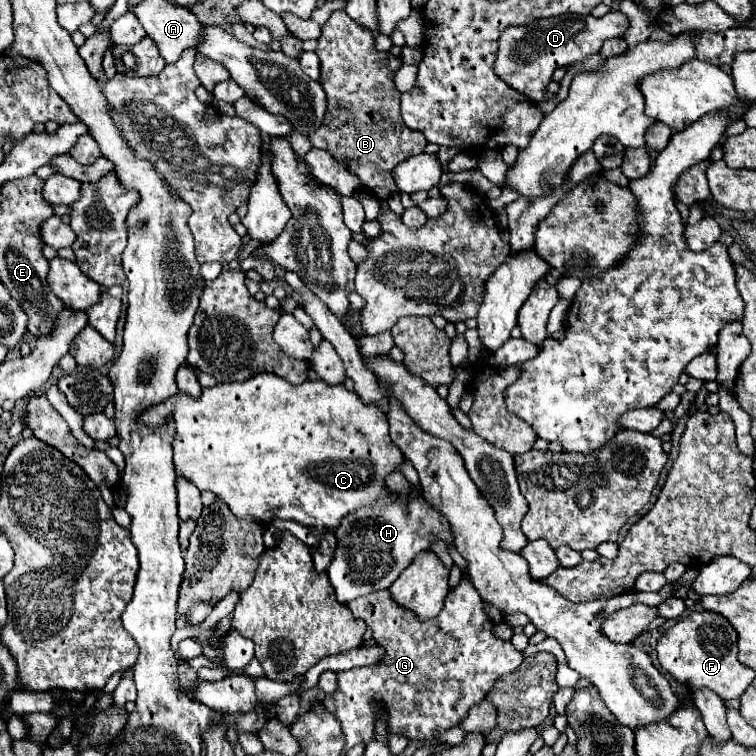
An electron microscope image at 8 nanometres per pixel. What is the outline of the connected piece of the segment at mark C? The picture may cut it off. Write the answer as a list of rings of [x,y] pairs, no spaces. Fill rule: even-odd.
[[[262,373],[244,383],[218,383],[204,389],[198,401],[178,393],[172,401],[148,409],[142,421],[162,425],[170,413],[176,421],[176,475],[190,479],[200,491],[212,491],[236,517],[252,517],[262,523],[290,519],[316,533],[336,531],[346,515],[388,497],[384,481],[404,463],[404,455],[388,437],[386,413],[374,403],[364,403],[344,385],[328,385],[322,379],[290,385],[282,377]]]

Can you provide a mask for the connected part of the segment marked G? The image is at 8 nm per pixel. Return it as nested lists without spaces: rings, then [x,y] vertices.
[[[464,575],[460,583],[448,591],[444,607],[438,613],[438,617],[428,621],[420,621],[416,613],[398,605],[388,589],[372,591],[364,597],[358,597],[350,601],[348,607],[356,619],[362,619],[372,629],[374,641],[378,641],[378,645],[384,647],[386,653],[374,665],[354,667],[350,671],[336,673],[338,675],[336,691],[332,695],[324,695],[322,699],[332,715],[336,715],[338,719],[346,719],[344,751],[352,749],[358,743],[366,745],[368,741],[372,741],[378,715],[386,717],[388,735],[398,733],[408,741],[418,741],[418,743],[432,739],[436,731],[452,729],[460,725],[468,717],[468,711],[488,695],[496,679],[500,679],[506,673],[512,673],[524,661],[524,655],[512,643],[494,637],[492,631],[494,623],[484,613],[484,601],[476,593],[468,575]]]

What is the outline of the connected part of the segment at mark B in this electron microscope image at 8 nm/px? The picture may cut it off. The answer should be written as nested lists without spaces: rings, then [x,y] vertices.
[[[338,9],[330,15],[330,19],[322,27],[322,35],[318,39],[316,55],[320,57],[320,85],[328,99],[328,109],[324,115],[324,123],[314,129],[308,139],[312,147],[326,149],[336,161],[340,161],[350,173],[354,173],[360,179],[360,185],[366,193],[370,193],[374,199],[390,199],[396,189],[396,181],[392,177],[392,169],[406,161],[412,155],[418,155],[424,151],[428,141],[424,139],[422,131],[414,131],[404,125],[400,115],[400,91],[394,85],[396,71],[404,65],[402,57],[394,56],[390,51],[378,51],[374,49],[374,33],[362,25],[358,25],[354,19],[346,15],[346,11]]]

